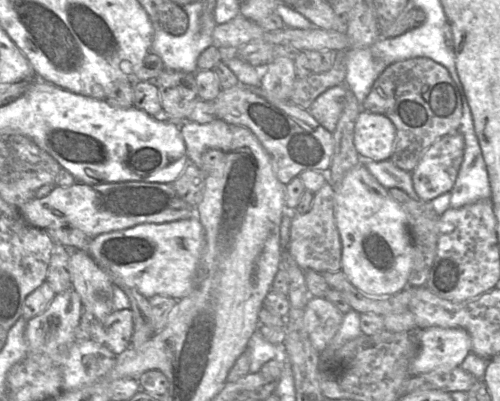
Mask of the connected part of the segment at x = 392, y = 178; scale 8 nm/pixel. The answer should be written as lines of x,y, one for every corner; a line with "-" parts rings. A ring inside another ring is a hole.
362,159
361,162
365,164
369,172
385,188
399,188
405,191
414,200
419,199
413,187
411,172
397,167
390,159
383,161

